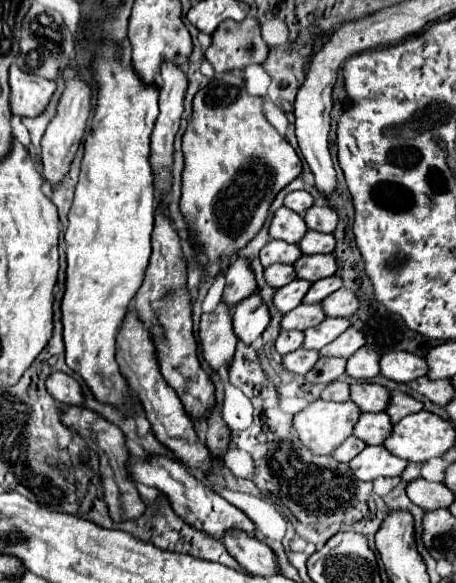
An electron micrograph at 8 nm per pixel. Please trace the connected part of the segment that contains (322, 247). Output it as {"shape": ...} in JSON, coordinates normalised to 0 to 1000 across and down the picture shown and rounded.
{"shape":[[[673,396],[669,407],[660,410],[660,417],[651,417],[651,420],[669,437],[726,434],[730,424],[735,424],[735,407],[713,403],[713,400],[695,400],[695,396]]]}

